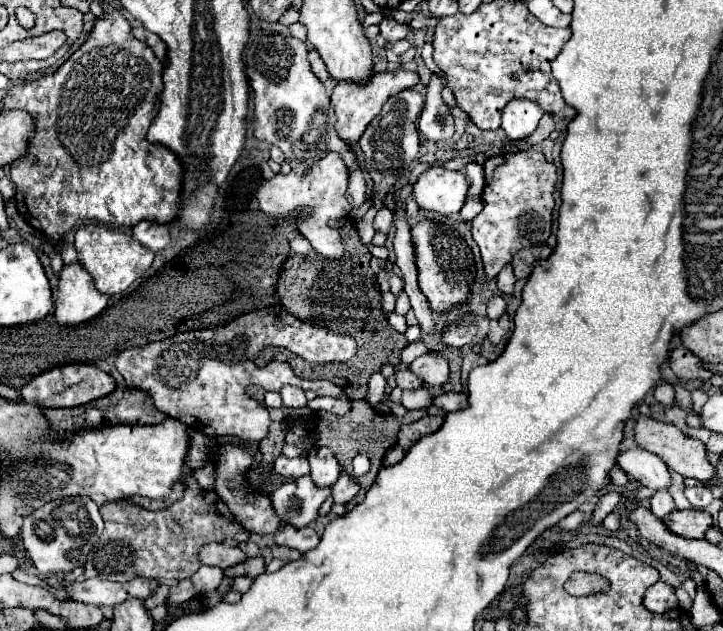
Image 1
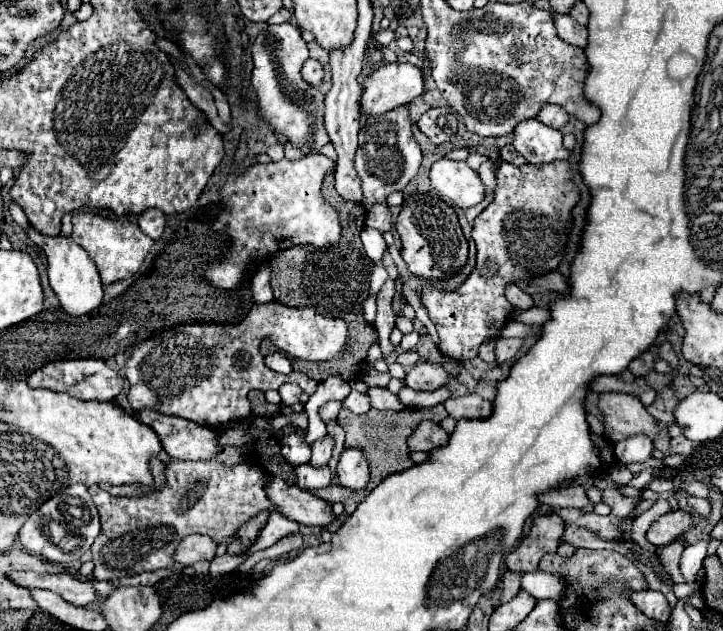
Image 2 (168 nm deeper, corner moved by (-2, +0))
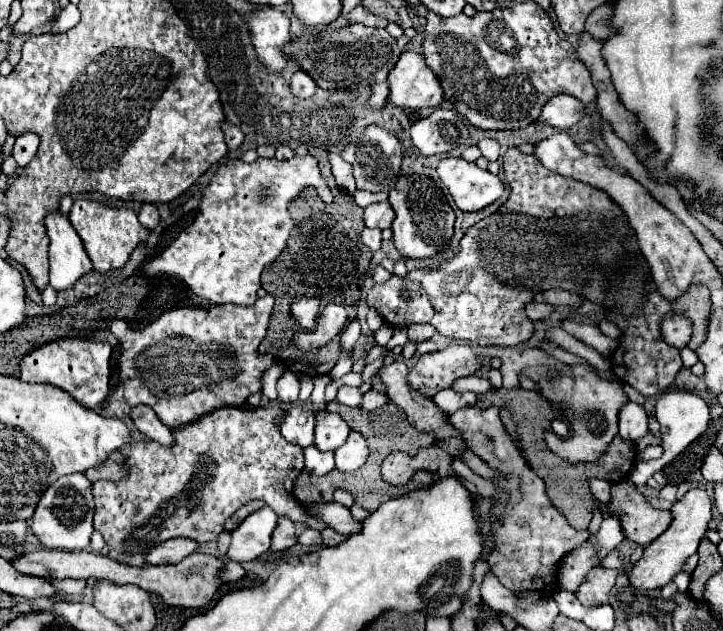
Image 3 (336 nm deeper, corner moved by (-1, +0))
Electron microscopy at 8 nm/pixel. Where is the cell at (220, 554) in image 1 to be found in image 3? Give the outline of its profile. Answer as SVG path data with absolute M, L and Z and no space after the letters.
M187 537L169 539L169 541L157 545L153 551L149 551L147 563L151 563L151 565L179 563L181 559L185 559L191 553L197 553L199 549L201 549L201 545L197 541L193 541L193 539L187 539Z

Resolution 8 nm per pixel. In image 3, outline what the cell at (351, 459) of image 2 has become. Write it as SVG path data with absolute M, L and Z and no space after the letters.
M351 431L347 441L335 451L337 469L343 473L353 473L365 463L367 455L369 455L369 451L367 451L367 443L365 443L363 435Z

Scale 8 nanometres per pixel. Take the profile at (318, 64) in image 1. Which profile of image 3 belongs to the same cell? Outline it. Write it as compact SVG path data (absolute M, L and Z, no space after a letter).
M301 69L297 73L293 73L289 85L291 85L293 95L297 95L297 97L311 97L315 93L315 87L317 87L313 77L309 77L309 73L301 71Z

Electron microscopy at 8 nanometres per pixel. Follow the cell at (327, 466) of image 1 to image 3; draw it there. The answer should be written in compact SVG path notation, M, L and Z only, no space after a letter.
M321 413L315 415L315 447L319 451L335 451L341 447L349 435L347 423L337 413Z

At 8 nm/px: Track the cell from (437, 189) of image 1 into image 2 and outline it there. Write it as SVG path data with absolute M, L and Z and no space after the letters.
M436 161L430 169L430 181L460 209L474 207L486 197L484 183L480 183L478 173L470 169L466 161Z

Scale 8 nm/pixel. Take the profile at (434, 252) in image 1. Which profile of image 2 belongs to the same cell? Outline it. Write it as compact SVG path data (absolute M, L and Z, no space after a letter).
M414 193L406 197L400 215L396 219L396 229L402 241L400 253L410 273L426 279L446 279L464 265L464 255L468 251L468 245L462 235L458 217L454 209L436 195Z

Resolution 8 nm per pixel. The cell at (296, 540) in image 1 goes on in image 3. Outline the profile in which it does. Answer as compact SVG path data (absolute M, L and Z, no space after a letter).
M263 507L251 513L233 533L227 559L235 563L247 563L263 555L271 545L271 535L277 527L279 517L271 507Z

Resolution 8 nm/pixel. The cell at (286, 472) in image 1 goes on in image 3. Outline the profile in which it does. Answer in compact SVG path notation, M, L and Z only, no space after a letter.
M295 405L289 409L287 419L281 425L281 435L297 443L299 447L311 447L313 445L313 427L315 427L315 415L303 405Z

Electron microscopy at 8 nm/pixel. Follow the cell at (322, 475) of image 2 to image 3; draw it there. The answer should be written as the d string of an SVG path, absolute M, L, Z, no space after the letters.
M307 447L305 449L305 471L311 475L327 475L329 471L335 469L333 453L323 453L317 451L317 447Z

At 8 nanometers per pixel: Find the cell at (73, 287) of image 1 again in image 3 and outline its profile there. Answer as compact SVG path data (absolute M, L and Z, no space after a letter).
M53 213L45 219L47 225L47 235L51 239L49 245L49 261L51 261L51 273L49 273L49 283L53 285L55 291L65 291L69 287L73 287L83 275L87 275L89 271L93 271L93 263L87 257L83 243L79 239L79 235L75 233L73 225L69 223L69 219L61 213Z

